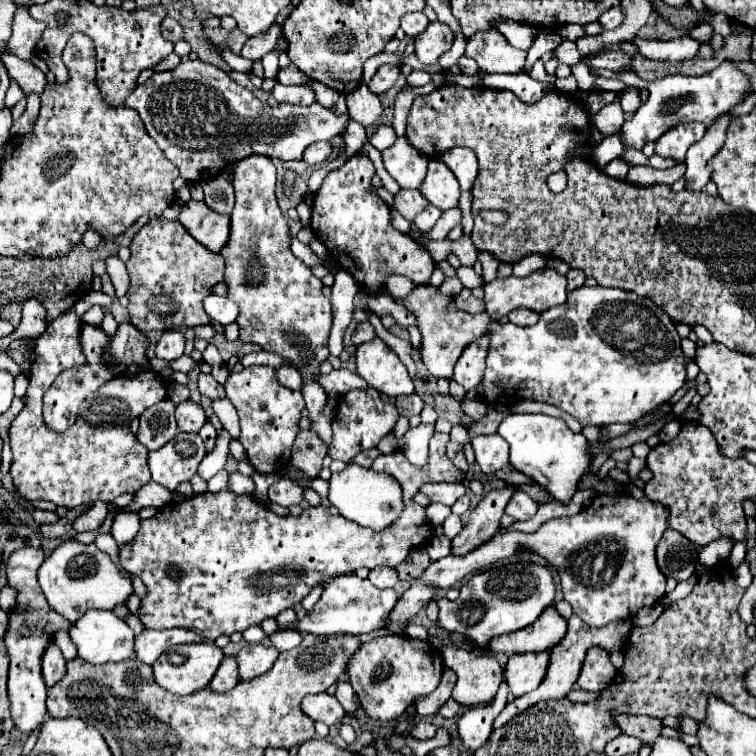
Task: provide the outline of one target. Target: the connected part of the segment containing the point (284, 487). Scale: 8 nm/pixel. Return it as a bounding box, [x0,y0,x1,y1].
[269,478,305,508]

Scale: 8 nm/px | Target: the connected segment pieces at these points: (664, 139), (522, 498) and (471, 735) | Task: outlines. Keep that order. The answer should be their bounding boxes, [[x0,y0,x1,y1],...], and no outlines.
[[655,122,705,162],[505,490,539,520],[457,684,507,752]]

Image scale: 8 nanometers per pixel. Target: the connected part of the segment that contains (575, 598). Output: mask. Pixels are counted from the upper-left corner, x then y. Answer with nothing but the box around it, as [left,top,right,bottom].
[421,494,667,626]

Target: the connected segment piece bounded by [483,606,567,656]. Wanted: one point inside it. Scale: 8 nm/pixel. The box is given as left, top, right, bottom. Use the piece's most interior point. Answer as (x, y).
(550, 628)

